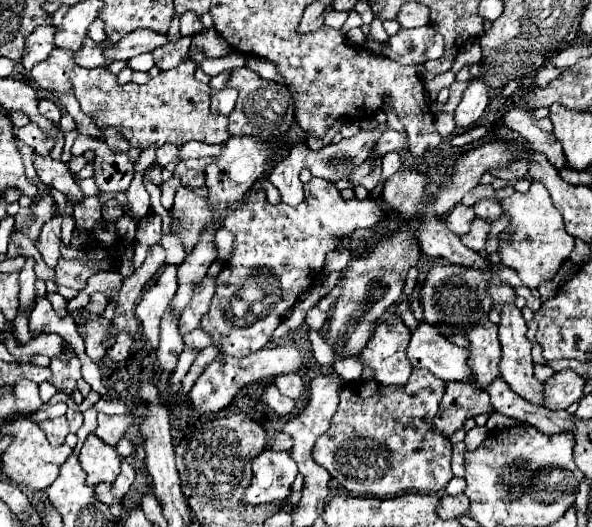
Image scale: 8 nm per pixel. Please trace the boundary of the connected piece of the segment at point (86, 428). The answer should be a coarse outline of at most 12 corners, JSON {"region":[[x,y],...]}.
{"region":[[93,406],[85,410],[85,422],[77,432],[74,452],[81,452],[81,446],[97,426],[97,410]]}

